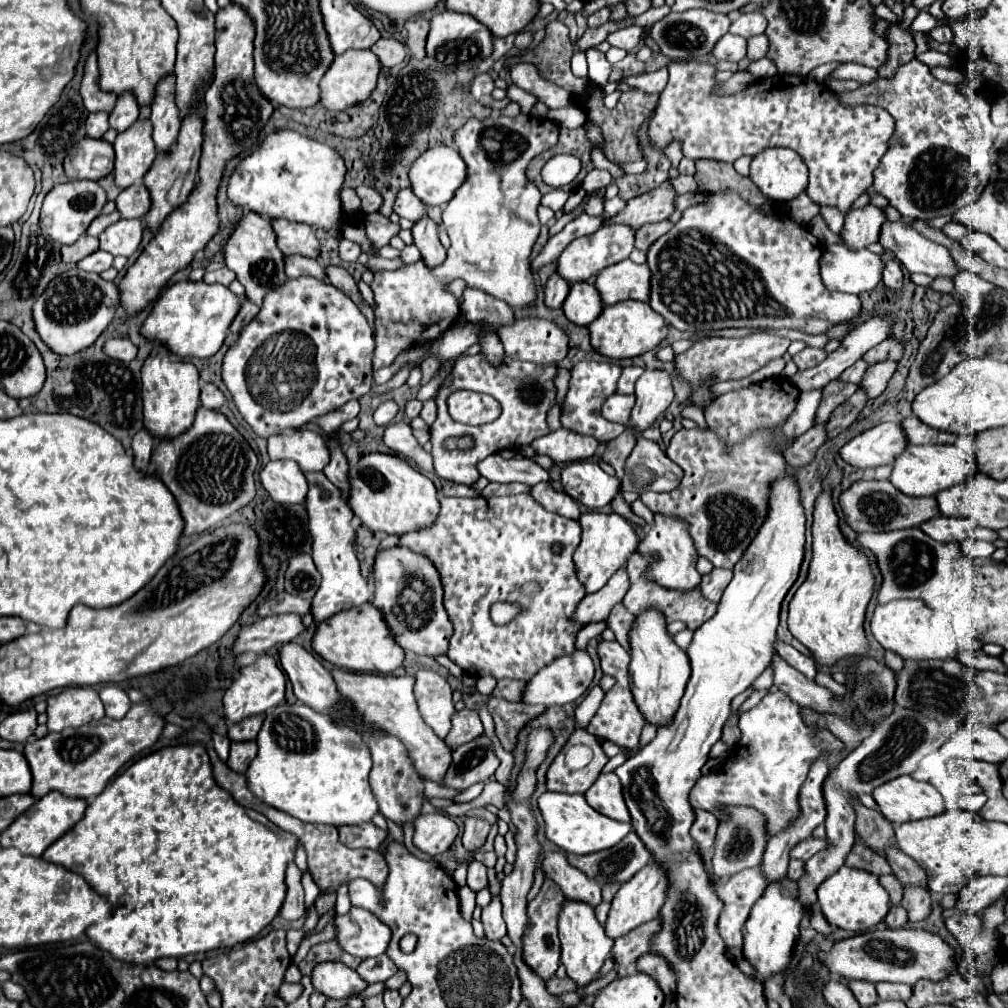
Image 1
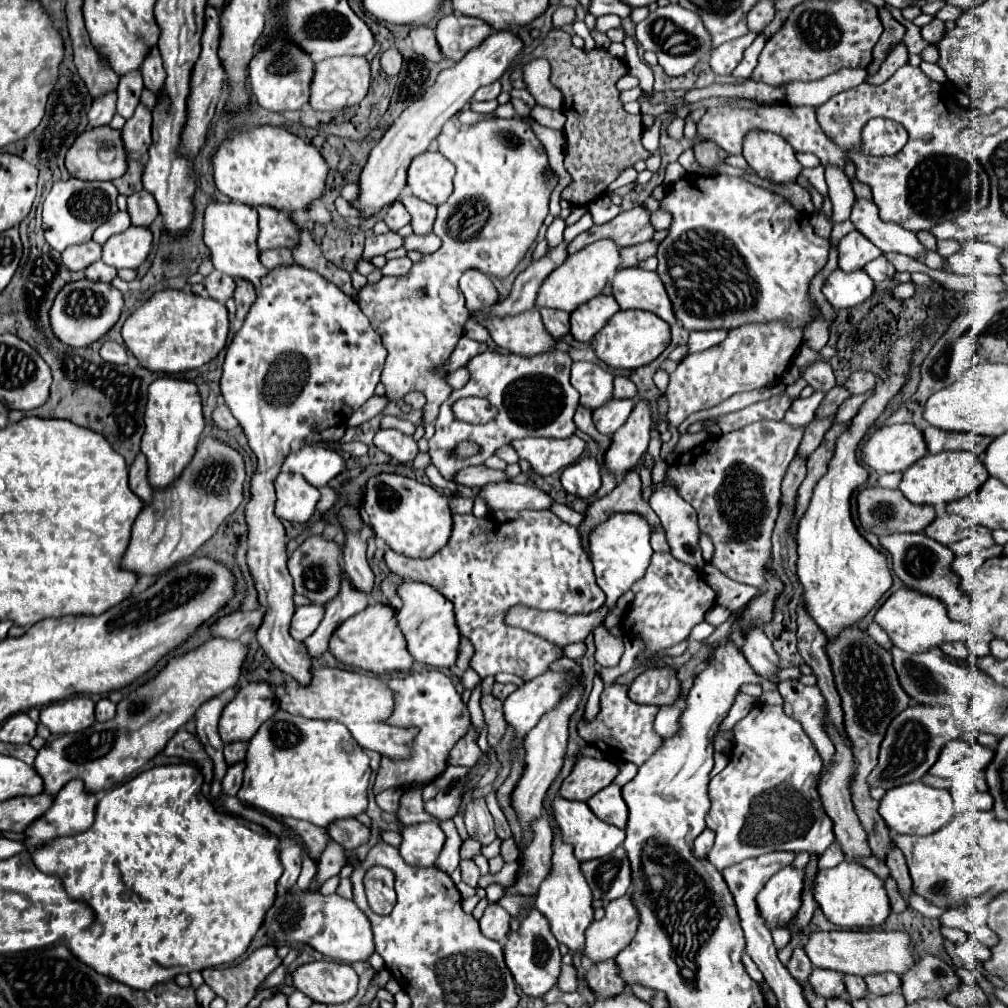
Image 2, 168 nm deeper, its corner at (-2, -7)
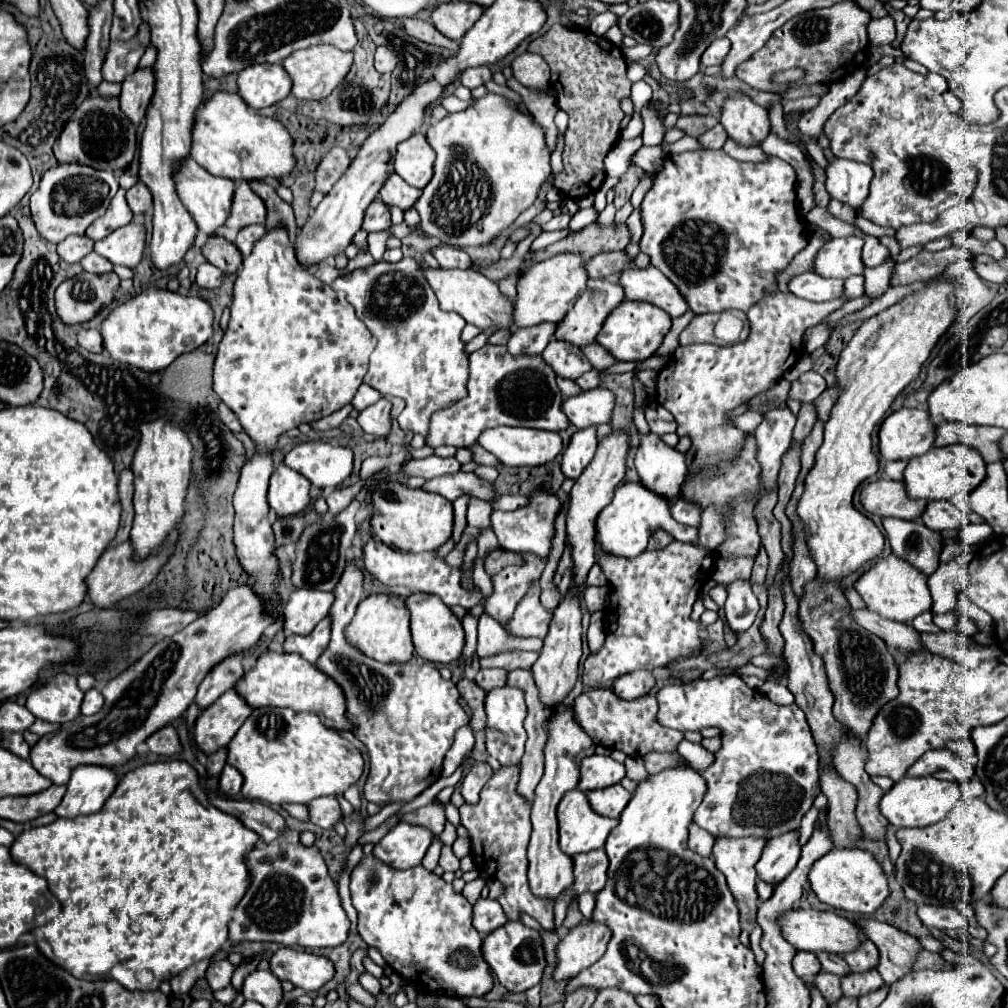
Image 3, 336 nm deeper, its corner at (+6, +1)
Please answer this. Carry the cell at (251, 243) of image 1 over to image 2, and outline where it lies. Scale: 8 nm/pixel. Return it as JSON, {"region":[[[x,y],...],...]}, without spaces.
{"region":[[[208,202],[204,210],[204,244],[212,252],[212,264],[216,270],[230,274],[232,278],[252,280],[258,288],[260,278],[266,276],[266,268],[258,260],[258,246],[256,246],[256,232],[258,232],[258,216],[256,210],[248,204],[238,202]]]}

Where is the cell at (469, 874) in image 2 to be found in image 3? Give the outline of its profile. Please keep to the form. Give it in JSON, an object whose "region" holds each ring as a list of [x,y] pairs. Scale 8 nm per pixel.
{"region":[[[444,846],[444,848],[442,848],[440,866],[442,866],[446,872],[456,872],[456,870],[460,868],[460,860],[456,858],[456,854],[452,852],[452,848],[450,848],[450,846]]]}

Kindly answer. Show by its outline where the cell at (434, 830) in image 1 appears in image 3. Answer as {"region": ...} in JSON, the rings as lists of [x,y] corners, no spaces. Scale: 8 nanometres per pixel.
{"region":[[[398,822],[374,846],[374,856],[398,870],[406,870],[422,862],[432,838],[434,834],[428,832],[424,826]]]}

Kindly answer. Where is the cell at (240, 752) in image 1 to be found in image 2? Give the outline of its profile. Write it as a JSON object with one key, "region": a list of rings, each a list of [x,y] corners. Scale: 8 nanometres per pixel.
{"region":[[[244,762],[240,764],[232,764],[226,772],[226,778],[224,778],[224,784],[222,784],[222,790],[226,796],[236,796],[236,792],[240,790],[242,786],[242,772],[244,772]]]}

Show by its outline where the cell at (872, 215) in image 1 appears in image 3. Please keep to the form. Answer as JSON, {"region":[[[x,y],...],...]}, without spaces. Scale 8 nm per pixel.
{"region":[[[846,236],[846,238],[832,238],[828,240],[814,262],[814,272],[818,272],[824,278],[840,278],[846,280],[848,276],[862,274],[862,246],[864,238],[860,236]]]}

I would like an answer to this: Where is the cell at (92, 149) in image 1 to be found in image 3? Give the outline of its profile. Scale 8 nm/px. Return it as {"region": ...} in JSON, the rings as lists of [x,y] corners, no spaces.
{"region":[[[100,96],[86,98],[68,124],[64,126],[60,138],[54,144],[54,156],[58,162],[74,162],[92,166],[96,170],[124,170],[138,148],[136,140],[136,126],[120,112],[118,100],[102,100]]]}

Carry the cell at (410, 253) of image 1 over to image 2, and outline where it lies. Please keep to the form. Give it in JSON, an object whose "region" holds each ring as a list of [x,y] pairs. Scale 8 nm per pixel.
{"region":[[[404,256],[404,258],[388,260],[386,266],[382,268],[382,274],[388,274],[388,276],[402,276],[402,274],[406,274],[410,268],[412,268],[412,260],[410,260],[408,256]]]}

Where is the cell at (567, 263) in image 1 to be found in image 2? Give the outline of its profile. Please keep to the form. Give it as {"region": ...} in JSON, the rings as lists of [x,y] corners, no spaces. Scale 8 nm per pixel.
{"region":[[[598,240],[590,246],[586,246],[584,250],[568,256],[556,270],[552,270],[546,276],[544,284],[538,290],[536,306],[564,310],[564,312],[572,314],[578,306],[582,306],[584,302],[592,300],[594,296],[598,296],[602,292],[602,288],[614,278],[618,264],[620,264],[620,250],[616,248],[616,244],[612,244],[612,240]]]}

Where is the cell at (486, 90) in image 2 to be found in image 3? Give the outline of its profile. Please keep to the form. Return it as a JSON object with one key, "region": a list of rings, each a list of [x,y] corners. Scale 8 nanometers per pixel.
{"region":[[[478,66],[478,68],[468,68],[462,76],[460,76],[460,84],[474,90],[482,84],[486,84],[488,80],[492,80],[492,72],[488,66]]]}

